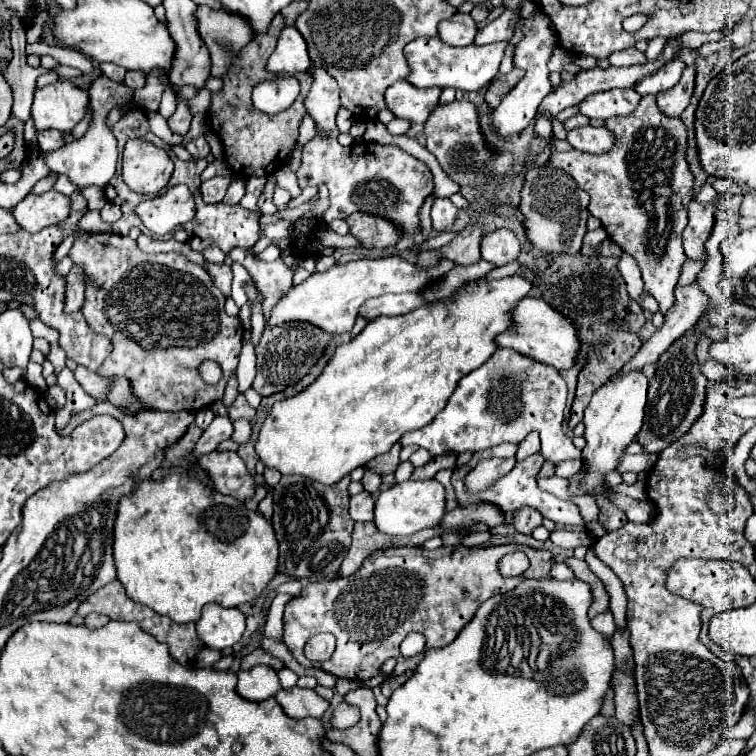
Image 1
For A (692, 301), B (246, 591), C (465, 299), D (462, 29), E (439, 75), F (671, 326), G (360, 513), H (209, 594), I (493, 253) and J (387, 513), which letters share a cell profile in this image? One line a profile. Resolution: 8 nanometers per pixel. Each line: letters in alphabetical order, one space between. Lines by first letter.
A F
B H
C
D
E
G
I
J

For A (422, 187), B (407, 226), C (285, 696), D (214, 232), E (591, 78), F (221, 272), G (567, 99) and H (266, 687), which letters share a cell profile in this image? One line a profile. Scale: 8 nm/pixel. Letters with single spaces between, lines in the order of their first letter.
A B
C
D
E G
F
H

